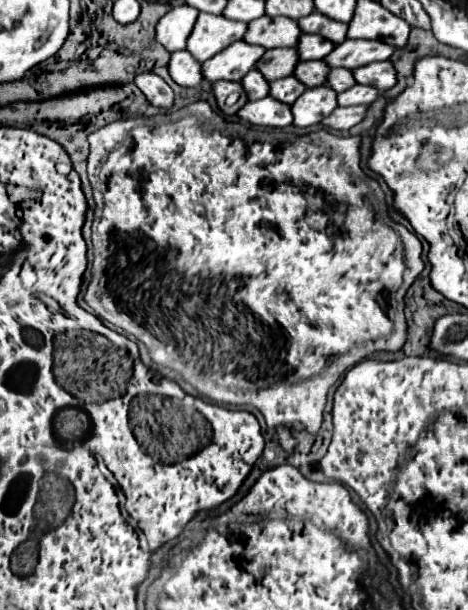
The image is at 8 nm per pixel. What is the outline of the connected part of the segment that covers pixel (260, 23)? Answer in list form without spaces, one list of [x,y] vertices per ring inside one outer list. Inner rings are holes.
[[[261,16],[255,22],[249,22],[249,30],[243,40],[255,42],[263,48],[289,48],[297,46],[303,30],[299,30],[299,22],[291,18],[269,18]]]

